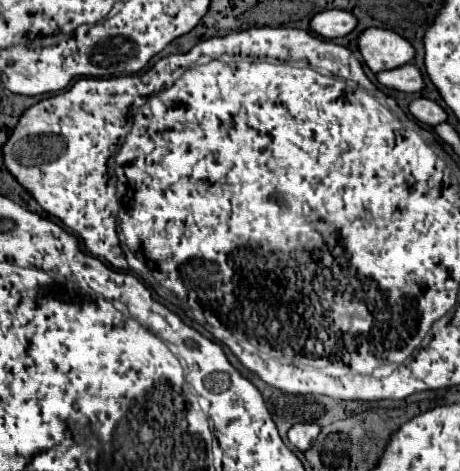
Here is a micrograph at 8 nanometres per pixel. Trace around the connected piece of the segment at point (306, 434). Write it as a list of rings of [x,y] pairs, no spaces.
[[[294,424],[288,430],[288,440],[294,448],[298,448],[300,452],[306,452],[312,446],[312,442],[316,440],[318,434],[320,434],[318,424]]]

